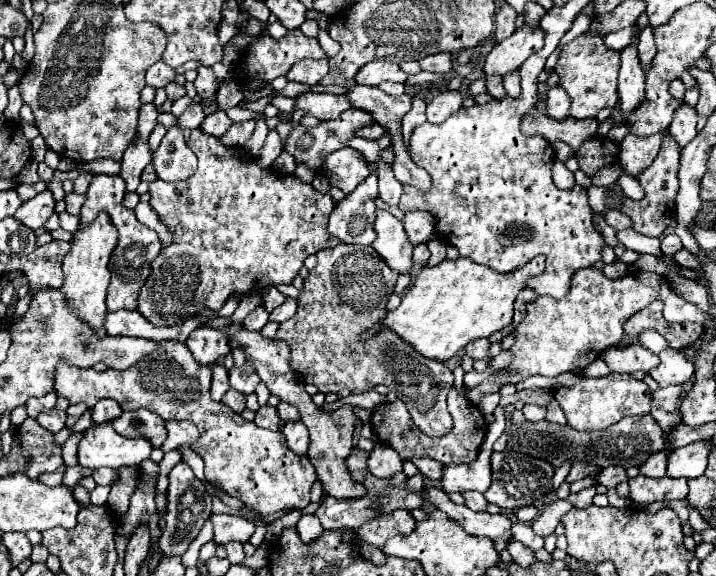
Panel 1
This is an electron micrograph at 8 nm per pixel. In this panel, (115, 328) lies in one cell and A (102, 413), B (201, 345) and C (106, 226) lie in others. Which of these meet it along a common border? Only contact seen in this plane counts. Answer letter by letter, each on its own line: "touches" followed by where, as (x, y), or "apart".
A: apart
B: touches (192, 331)
C: touches (104, 323)

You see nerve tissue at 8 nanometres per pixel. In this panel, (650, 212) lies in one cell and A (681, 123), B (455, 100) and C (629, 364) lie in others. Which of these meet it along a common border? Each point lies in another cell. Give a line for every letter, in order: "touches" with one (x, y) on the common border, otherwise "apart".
A: touches (674, 139)
B: apart
C: apart

